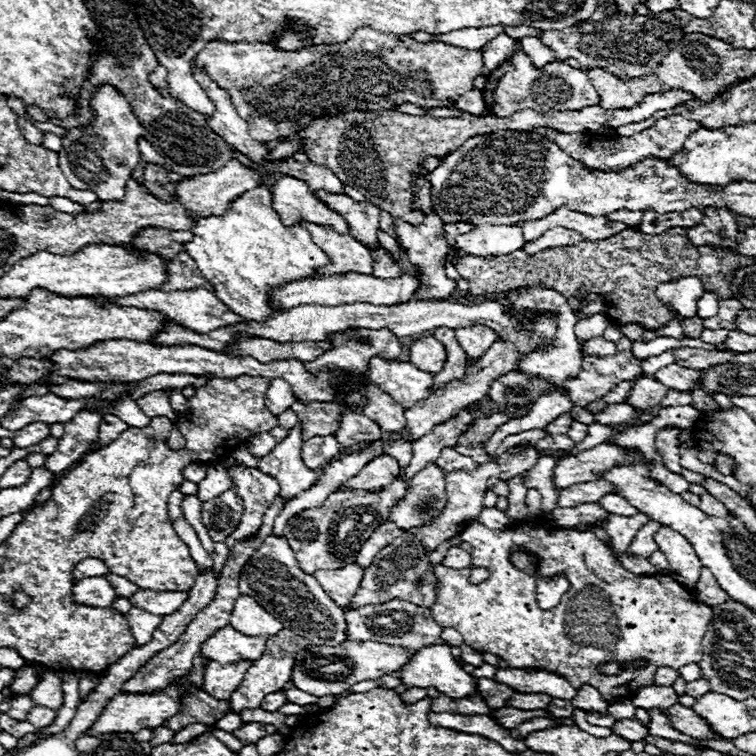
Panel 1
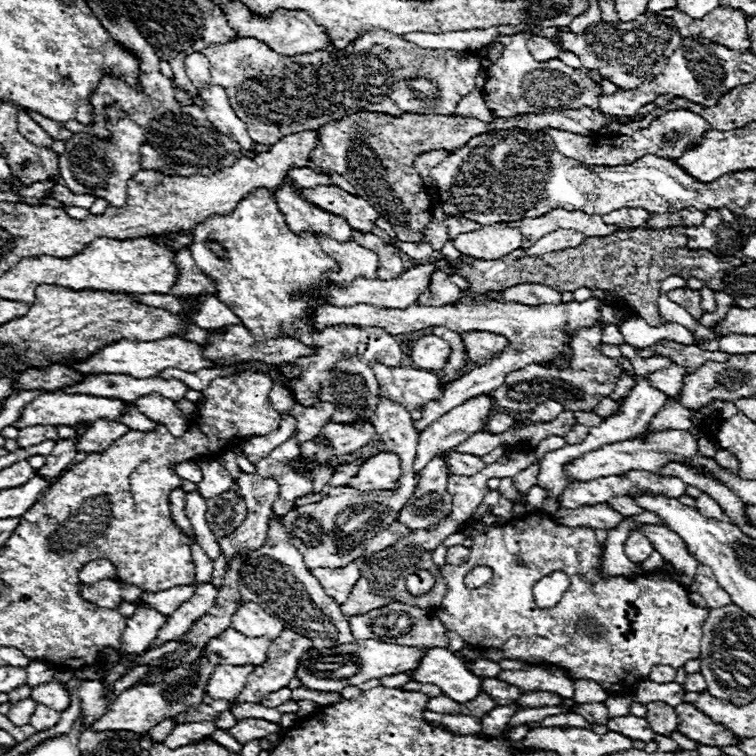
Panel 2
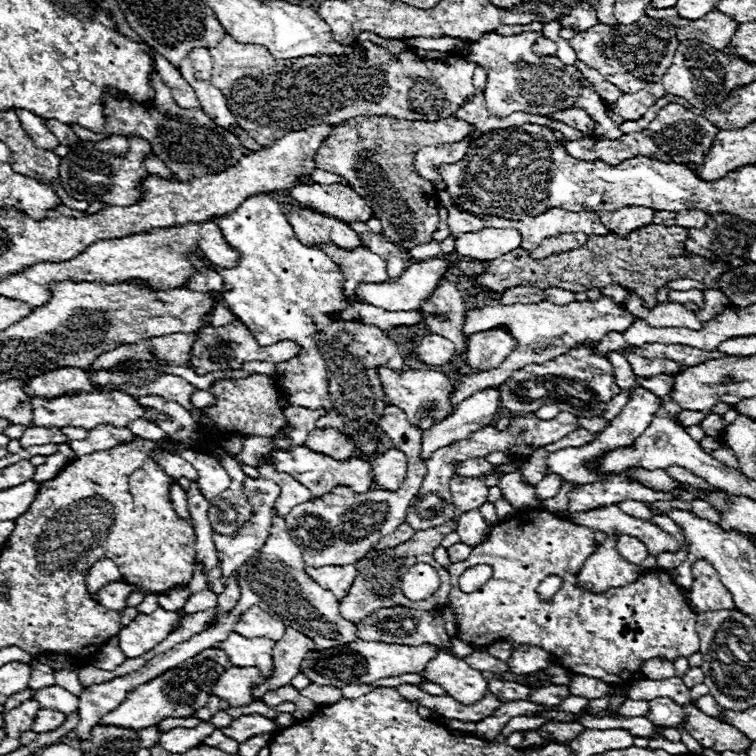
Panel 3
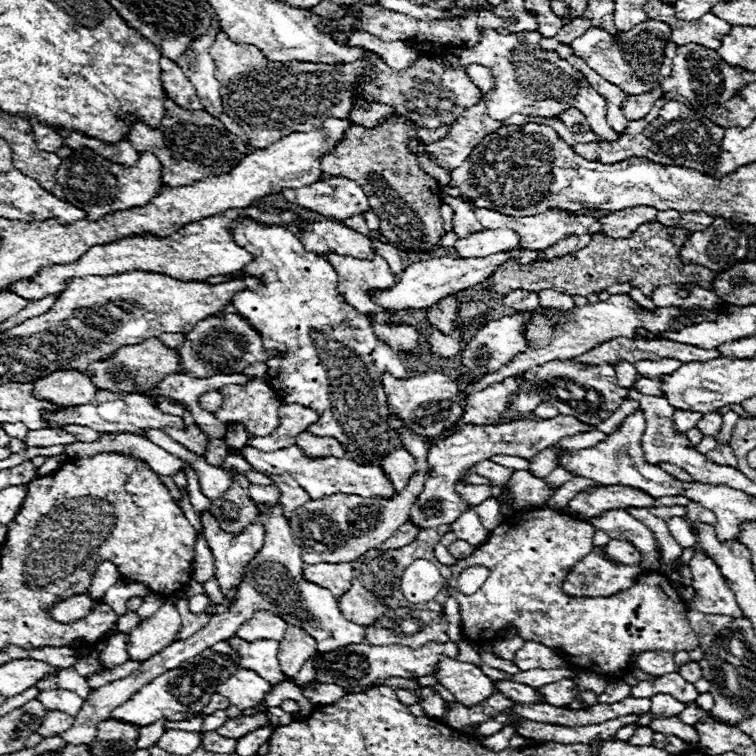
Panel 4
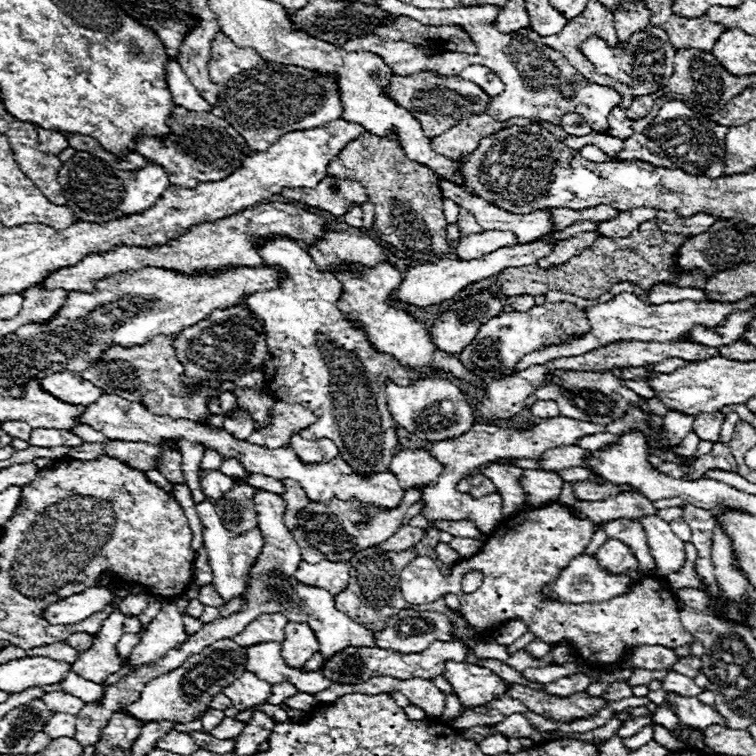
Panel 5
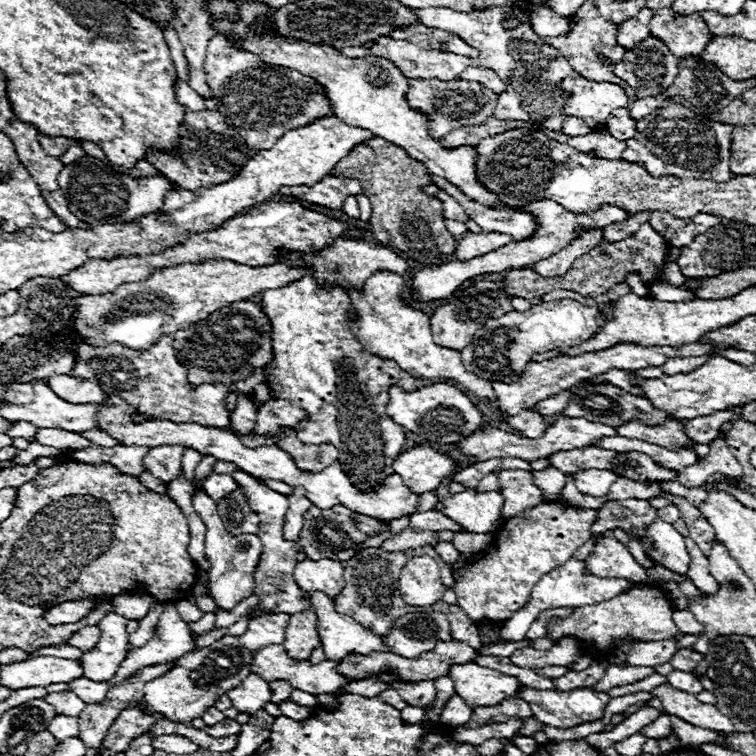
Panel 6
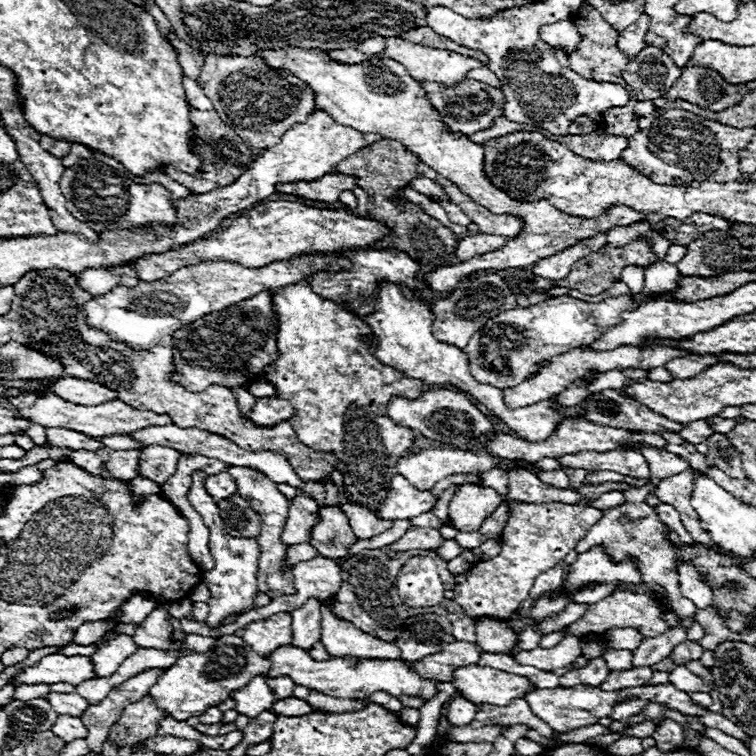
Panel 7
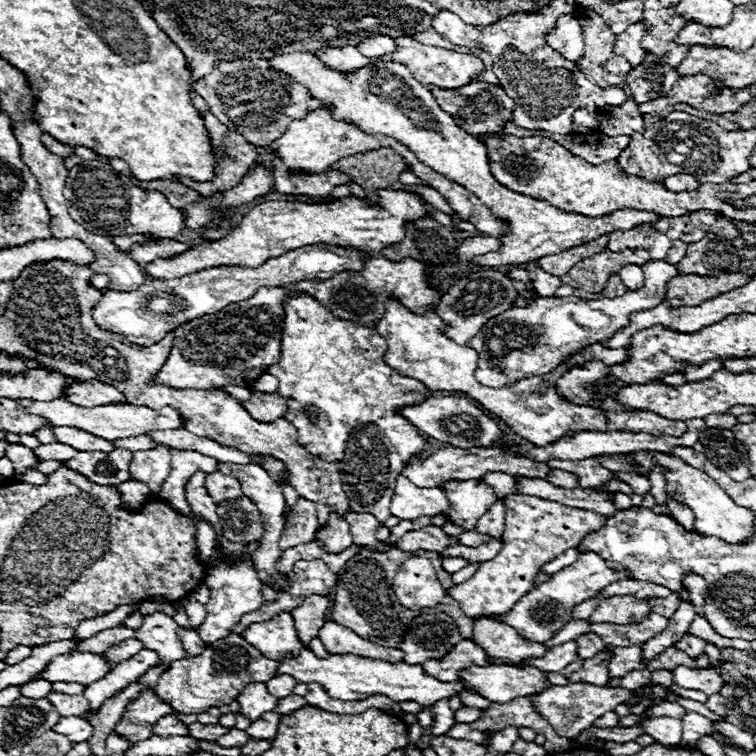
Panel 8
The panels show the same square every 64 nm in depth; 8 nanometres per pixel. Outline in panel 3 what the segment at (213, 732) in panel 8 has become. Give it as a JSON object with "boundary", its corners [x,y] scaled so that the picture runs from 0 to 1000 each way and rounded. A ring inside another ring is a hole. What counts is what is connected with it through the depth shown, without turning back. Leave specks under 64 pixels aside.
{"boundary":[[[333,944],[333,947],[310,950],[310,955],[304,960],[299,960],[294,968],[302,971],[304,976],[310,976],[312,981],[323,981],[331,974],[339,974],[339,971],[347,971],[347,968],[362,971],[365,966],[368,966],[368,960],[365,960],[362,952],[344,947],[344,944]]]}

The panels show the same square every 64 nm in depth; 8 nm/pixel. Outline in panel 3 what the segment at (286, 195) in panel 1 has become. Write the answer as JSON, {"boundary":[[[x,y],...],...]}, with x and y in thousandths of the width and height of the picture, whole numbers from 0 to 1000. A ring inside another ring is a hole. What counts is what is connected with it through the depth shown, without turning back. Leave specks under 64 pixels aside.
{"boundary":[[[386,272],[386,278],[381,280],[381,294],[389,302],[392,315],[397,315],[402,325],[442,323],[452,331],[468,331],[481,325],[474,310],[458,294],[431,283],[421,283],[410,275]]]}

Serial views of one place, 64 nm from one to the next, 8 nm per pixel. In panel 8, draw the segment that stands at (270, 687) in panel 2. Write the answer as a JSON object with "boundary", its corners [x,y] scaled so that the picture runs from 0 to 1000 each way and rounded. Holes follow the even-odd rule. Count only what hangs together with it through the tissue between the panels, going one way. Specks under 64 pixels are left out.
{"boundary":[[[410,786],[399,802],[386,807],[386,817],[392,823],[392,833],[397,839],[397,847],[407,854],[407,849],[421,841],[421,833],[429,828],[437,812],[439,794],[434,788],[423,786]]]}

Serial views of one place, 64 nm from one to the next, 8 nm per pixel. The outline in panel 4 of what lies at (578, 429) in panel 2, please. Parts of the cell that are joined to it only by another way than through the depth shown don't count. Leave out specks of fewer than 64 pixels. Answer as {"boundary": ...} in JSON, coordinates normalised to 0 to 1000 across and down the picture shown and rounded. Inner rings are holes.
{"boundary":[[[786,569],[786,571],[778,571],[778,574],[762,574],[757,579],[746,579],[746,585],[741,585],[738,590],[730,590],[730,593],[757,593],[757,595],[786,593],[796,582],[802,582],[802,574],[794,571],[794,569]]]}

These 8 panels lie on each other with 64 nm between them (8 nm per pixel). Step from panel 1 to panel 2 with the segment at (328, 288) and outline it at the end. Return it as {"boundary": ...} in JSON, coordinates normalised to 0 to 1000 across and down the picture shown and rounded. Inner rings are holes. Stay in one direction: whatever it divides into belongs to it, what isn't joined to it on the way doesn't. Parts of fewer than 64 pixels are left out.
{"boundary":[[[566,347],[566,349],[553,349],[545,352],[542,357],[537,357],[532,365],[519,368],[519,370],[484,370],[484,368],[471,368],[466,373],[466,378],[460,381],[450,381],[444,376],[437,378],[434,384],[434,394],[439,402],[444,405],[460,405],[460,402],[471,402],[471,399],[487,399],[492,405],[500,407],[540,407],[545,405],[556,389],[561,389],[569,381],[569,365],[577,360],[577,347]]]}

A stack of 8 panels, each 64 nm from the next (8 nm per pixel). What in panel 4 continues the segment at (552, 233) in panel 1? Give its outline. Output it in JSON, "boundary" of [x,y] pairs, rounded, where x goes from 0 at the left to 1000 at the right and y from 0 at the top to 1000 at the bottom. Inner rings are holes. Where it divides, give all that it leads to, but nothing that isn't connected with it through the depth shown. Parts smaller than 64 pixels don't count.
{"boundary":[[[757,312],[757,315],[746,315],[741,320],[735,320],[733,325],[722,328],[720,336],[714,339],[714,344],[733,344],[733,341],[746,341],[746,339],[754,339],[754,336],[762,336],[765,331],[775,328],[780,323],[783,312]]]}

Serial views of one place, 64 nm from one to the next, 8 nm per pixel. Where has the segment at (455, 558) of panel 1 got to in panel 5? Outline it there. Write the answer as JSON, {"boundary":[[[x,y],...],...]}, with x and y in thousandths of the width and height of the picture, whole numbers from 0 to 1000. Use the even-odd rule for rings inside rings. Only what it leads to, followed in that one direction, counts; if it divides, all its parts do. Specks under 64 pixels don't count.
{"boundary":[[[601,709],[595,722],[611,735],[611,738],[622,738],[627,733],[632,733],[632,728],[640,722],[643,712],[635,712],[635,714],[627,714],[627,712],[611,712],[611,709]]]}

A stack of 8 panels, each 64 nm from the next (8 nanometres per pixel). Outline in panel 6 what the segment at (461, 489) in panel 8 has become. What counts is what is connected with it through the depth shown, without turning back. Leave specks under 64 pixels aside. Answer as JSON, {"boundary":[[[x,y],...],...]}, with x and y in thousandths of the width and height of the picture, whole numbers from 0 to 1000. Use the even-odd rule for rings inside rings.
{"boundary":[[[598,628],[593,630],[574,648],[586,668],[585,679],[608,693],[619,704],[646,704],[651,693],[661,685],[667,659],[661,651],[630,651],[614,648],[597,655],[593,643]]]}

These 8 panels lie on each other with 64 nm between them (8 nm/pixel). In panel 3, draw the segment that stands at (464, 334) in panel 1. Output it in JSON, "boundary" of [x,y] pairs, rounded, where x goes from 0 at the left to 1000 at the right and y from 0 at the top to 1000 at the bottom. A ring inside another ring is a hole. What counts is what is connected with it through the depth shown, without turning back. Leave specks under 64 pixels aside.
{"boundary":[[[651,434],[619,444],[614,476],[622,487],[638,492],[656,487],[685,458],[685,450],[669,434]]]}

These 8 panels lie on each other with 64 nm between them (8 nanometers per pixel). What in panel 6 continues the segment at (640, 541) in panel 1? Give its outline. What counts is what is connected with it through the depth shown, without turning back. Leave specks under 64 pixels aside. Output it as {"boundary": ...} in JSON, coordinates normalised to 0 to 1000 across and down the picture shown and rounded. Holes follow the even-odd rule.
{"boundary":[[[812,712],[794,714],[778,738],[772,738],[772,749],[778,759],[788,759],[791,765],[825,765],[839,772],[854,770],[854,754]]]}

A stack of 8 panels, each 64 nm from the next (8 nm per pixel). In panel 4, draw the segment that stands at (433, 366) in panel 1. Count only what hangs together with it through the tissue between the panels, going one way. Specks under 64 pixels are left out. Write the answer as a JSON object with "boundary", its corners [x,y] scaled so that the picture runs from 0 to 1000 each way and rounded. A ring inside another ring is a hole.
{"boundary":[[[574,437],[566,444],[566,458],[574,471],[582,474],[598,474],[611,466],[614,458],[614,439],[601,439],[601,442],[585,442],[582,437]]]}

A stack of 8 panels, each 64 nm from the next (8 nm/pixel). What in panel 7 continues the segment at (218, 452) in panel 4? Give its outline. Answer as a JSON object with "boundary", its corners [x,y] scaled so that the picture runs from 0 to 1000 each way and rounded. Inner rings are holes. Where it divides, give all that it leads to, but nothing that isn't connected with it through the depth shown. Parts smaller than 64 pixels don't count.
{"boundary":[[[259,622],[254,627],[254,640],[249,648],[249,661],[259,672],[259,677],[267,683],[272,696],[278,698],[278,722],[280,722],[280,735],[283,735],[283,751],[270,757],[267,770],[275,775],[280,791],[275,794],[278,812],[272,817],[272,825],[278,831],[291,831],[296,817],[323,812],[333,804],[339,804],[339,788],[341,788],[341,720],[336,712],[307,712],[302,709],[296,690],[288,680],[288,668],[275,656],[270,646],[272,627],[267,622]]]}

